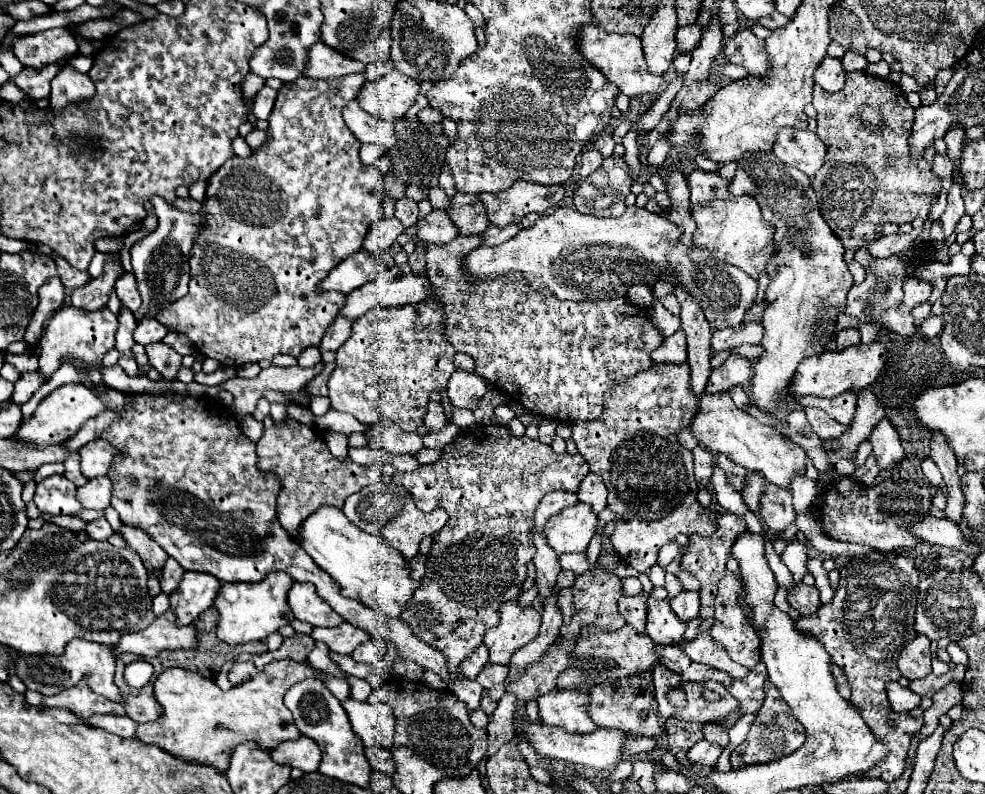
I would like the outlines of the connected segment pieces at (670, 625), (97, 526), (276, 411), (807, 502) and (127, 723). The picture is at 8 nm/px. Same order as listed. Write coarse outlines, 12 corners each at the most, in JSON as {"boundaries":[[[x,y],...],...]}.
{"boundaries":[[[647,600],[645,634],[655,644],[677,644],[685,624],[667,600]],[[105,518],[87,524],[93,540],[109,540],[115,530]],[[271,404],[271,420],[283,426],[287,408],[283,404]],[[805,474],[791,478],[793,506],[809,510],[817,484]],[[91,716],[87,724],[121,738],[139,726],[129,716]]]}

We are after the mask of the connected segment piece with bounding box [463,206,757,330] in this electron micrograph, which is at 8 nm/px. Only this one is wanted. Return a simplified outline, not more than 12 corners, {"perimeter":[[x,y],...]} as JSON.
{"perimeter":[[557,208],[463,256],[559,300],[625,298],[667,274],[713,330],[741,326],[757,280],[683,248],[665,216]]}

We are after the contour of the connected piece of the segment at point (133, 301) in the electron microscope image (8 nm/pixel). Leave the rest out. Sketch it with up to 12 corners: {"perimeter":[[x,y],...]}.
{"perimeter":[[133,272],[115,280],[115,292],[131,312],[141,306],[141,294]]}

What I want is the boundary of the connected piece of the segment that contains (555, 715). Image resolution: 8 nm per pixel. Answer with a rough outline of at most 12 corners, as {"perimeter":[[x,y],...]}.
{"perimeter":[[549,692],[537,700],[549,726],[589,734],[589,692]]}

